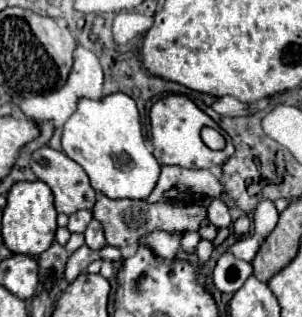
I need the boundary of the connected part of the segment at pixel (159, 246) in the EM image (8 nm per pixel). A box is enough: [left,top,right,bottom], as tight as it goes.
[140,231,180,259]

